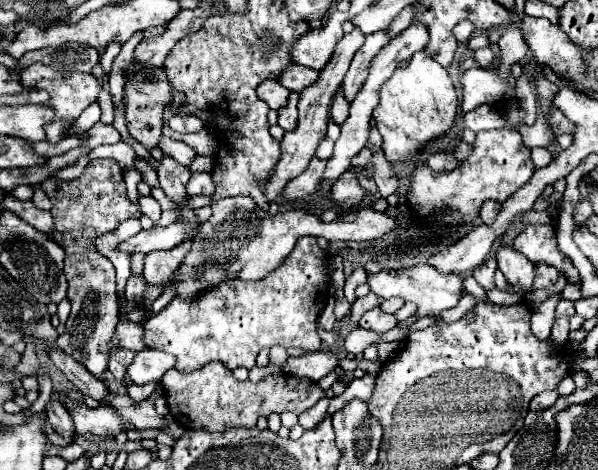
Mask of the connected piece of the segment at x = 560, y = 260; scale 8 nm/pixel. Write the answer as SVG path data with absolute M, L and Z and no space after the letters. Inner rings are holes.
M524 213L516 215L516 219L512 221L512 225L520 225L520 233L516 235L516 239L512 243L512 249L522 253L524 257L528 257L534 263L542 261L542 263L548 263L548 265L556 267L562 275L566 275L568 283L574 283L574 285L580 283L582 279L580 279L576 267L558 249L556 231L552 231L552 229L556 229L556 225L554 223L550 223L550 225L540 225L540 223L528 225L528 223L522 221L522 217L524 217Z

